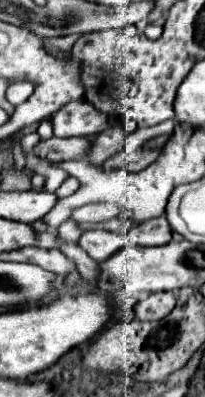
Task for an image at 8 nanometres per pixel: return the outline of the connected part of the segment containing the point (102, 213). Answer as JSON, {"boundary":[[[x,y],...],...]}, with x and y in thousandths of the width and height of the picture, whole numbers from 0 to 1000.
{"boundary":[[[420,514],[371,524],[371,559],[507,559],[566,549],[576,524],[546,514]]]}

